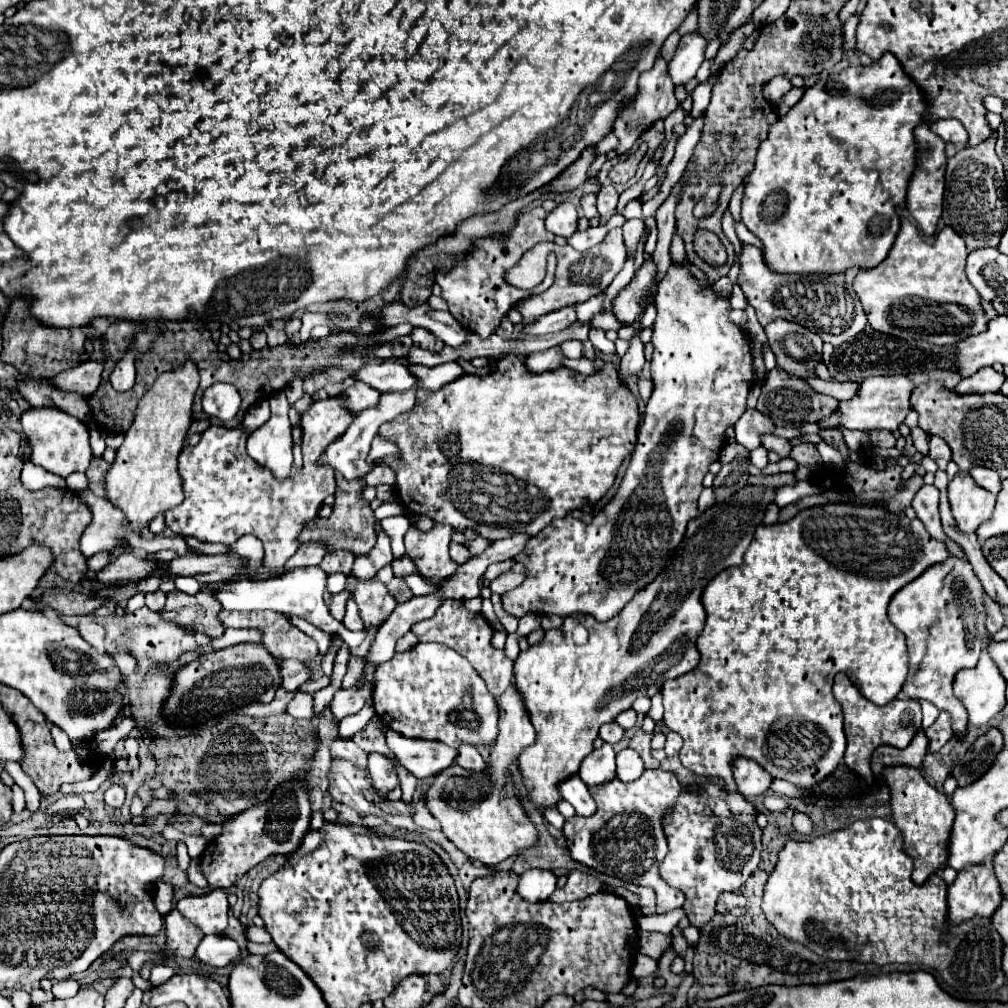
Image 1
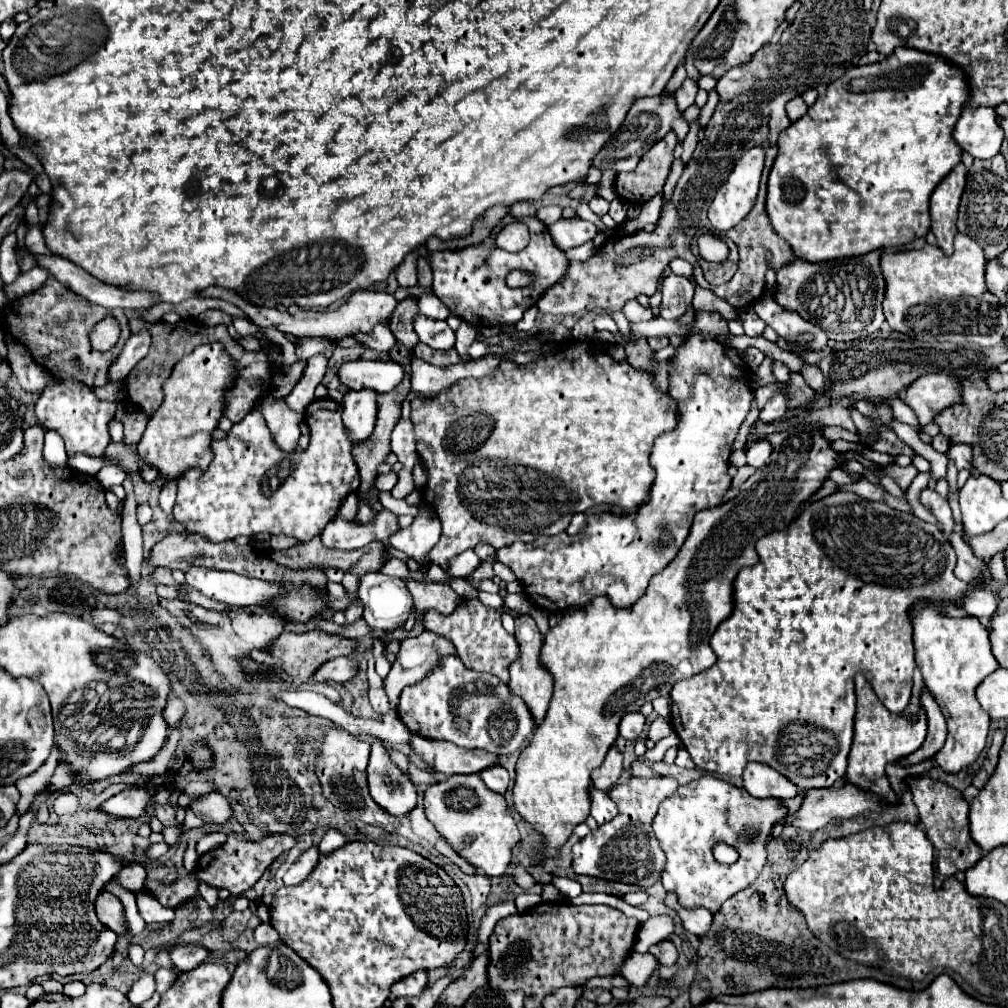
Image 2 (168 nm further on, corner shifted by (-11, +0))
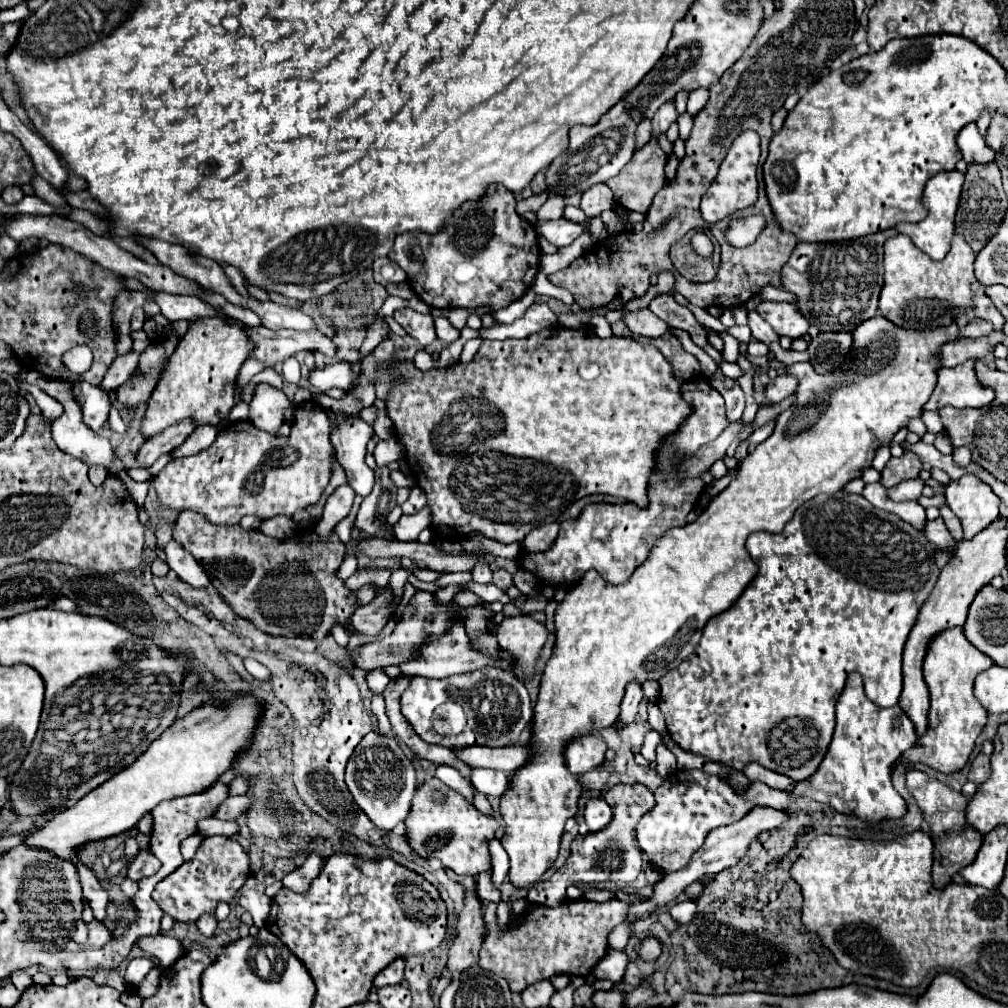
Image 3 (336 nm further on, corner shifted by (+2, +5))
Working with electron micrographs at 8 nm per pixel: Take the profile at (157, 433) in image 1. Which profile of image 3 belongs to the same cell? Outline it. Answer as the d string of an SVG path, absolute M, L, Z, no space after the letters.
M222 317L196 319L168 359L168 365L164 367L152 391L146 415L140 425L142 437L152 439L164 429L182 423L184 419L190 419L196 427L220 425L226 421L230 409L236 403L234 383L238 369L246 361L250 349L248 337L238 325L226 323Z

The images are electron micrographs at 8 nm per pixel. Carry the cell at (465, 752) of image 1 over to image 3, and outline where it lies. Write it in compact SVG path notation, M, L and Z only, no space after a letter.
M472 769L472 783L484 795L500 797L510 785L510 775L494 769Z

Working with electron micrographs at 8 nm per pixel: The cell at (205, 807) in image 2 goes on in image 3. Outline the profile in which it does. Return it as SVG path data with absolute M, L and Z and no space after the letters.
M242 795L242 797L228 797L228 799L224 801L224 805L214 811L214 817L216 817L216 819L232 821L232 819L236 819L238 815L242 815L248 807L250 807L250 799L248 799L246 795Z

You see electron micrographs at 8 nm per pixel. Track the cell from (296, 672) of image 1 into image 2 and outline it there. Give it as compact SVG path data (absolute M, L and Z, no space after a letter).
M347 656L335 658L333 662L323 664L317 672L315 672L315 680L323 682L323 680L333 680L333 682L349 682L357 676L359 672L359 662Z

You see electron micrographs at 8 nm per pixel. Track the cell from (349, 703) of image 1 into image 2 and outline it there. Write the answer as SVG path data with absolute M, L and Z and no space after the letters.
M429 630L417 638L405 638L401 642L401 650L397 652L397 660L385 678L385 690L391 708L397 708L399 694L405 686L425 678L439 664L439 658L453 654L457 654L455 644L451 644L449 638L433 634Z

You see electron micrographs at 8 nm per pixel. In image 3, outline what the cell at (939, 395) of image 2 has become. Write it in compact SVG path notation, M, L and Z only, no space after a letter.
M974 359L956 365L938 369L938 383L924 405L924 411L938 411L940 407L952 405L958 409L966 407L986 407L994 399L994 391L978 383L974 375Z

